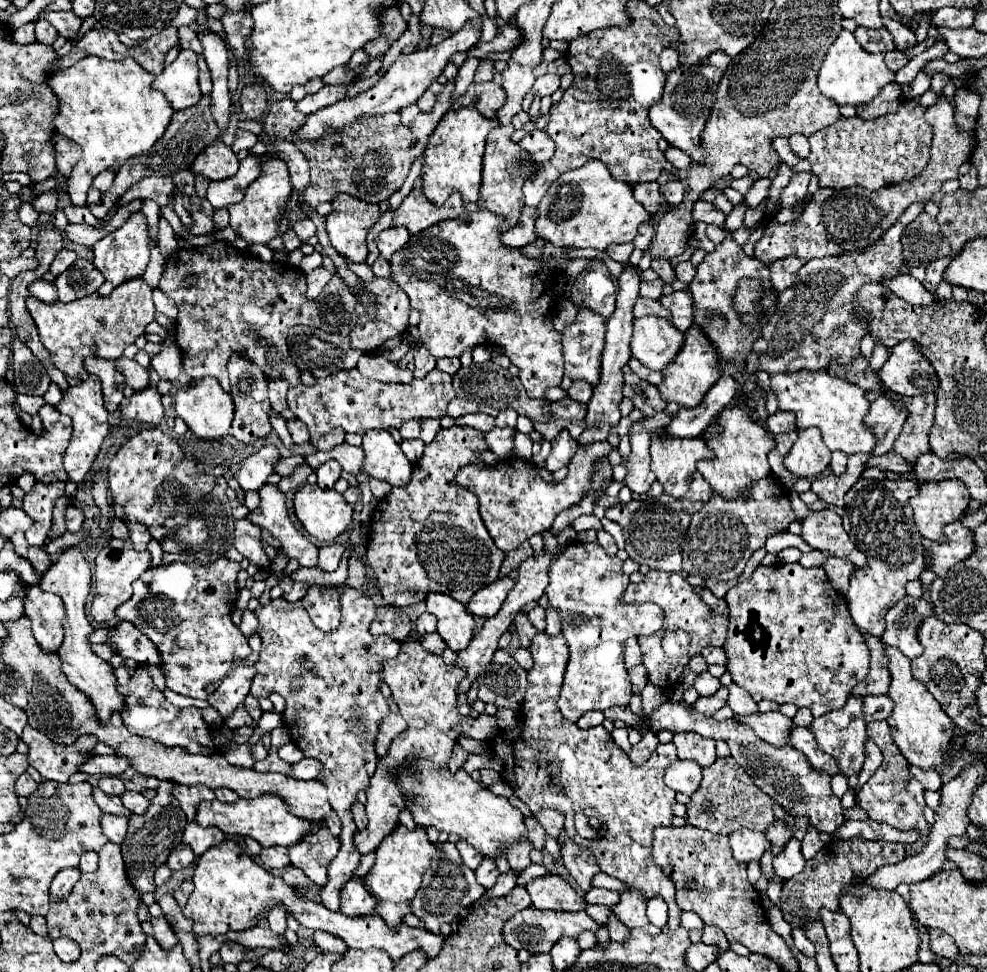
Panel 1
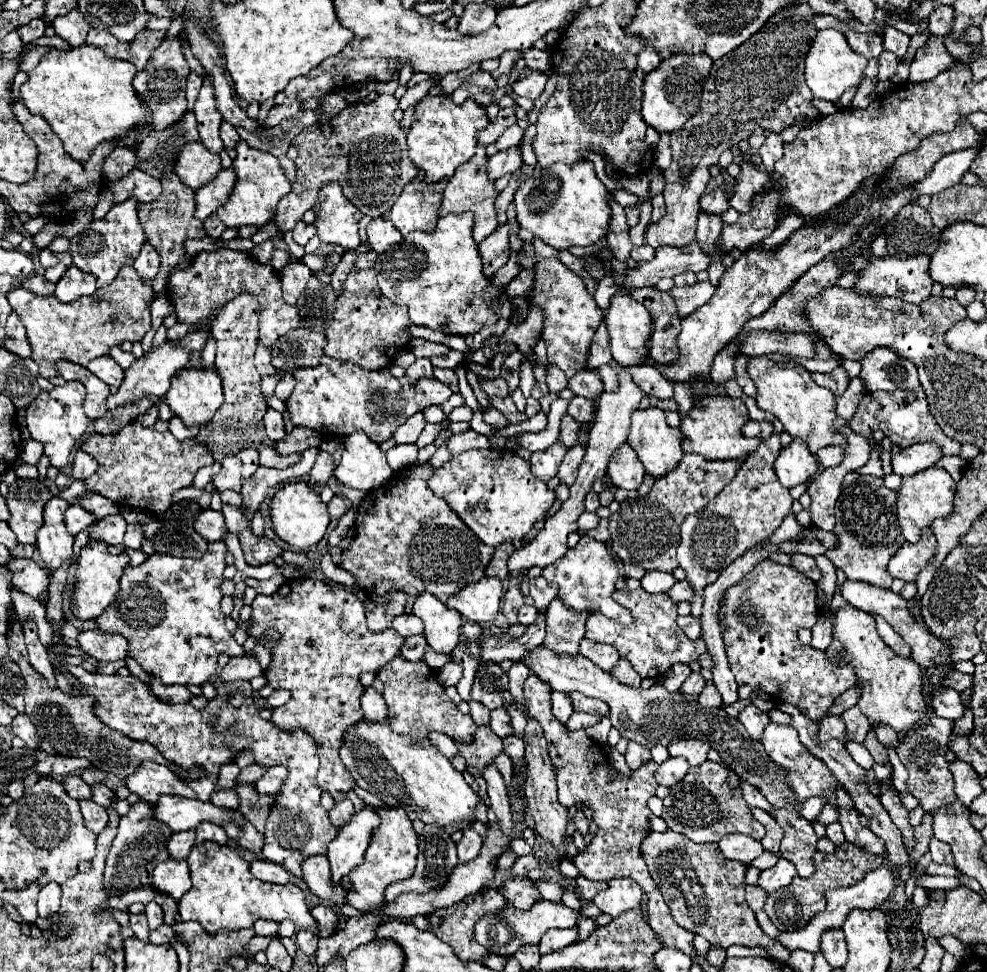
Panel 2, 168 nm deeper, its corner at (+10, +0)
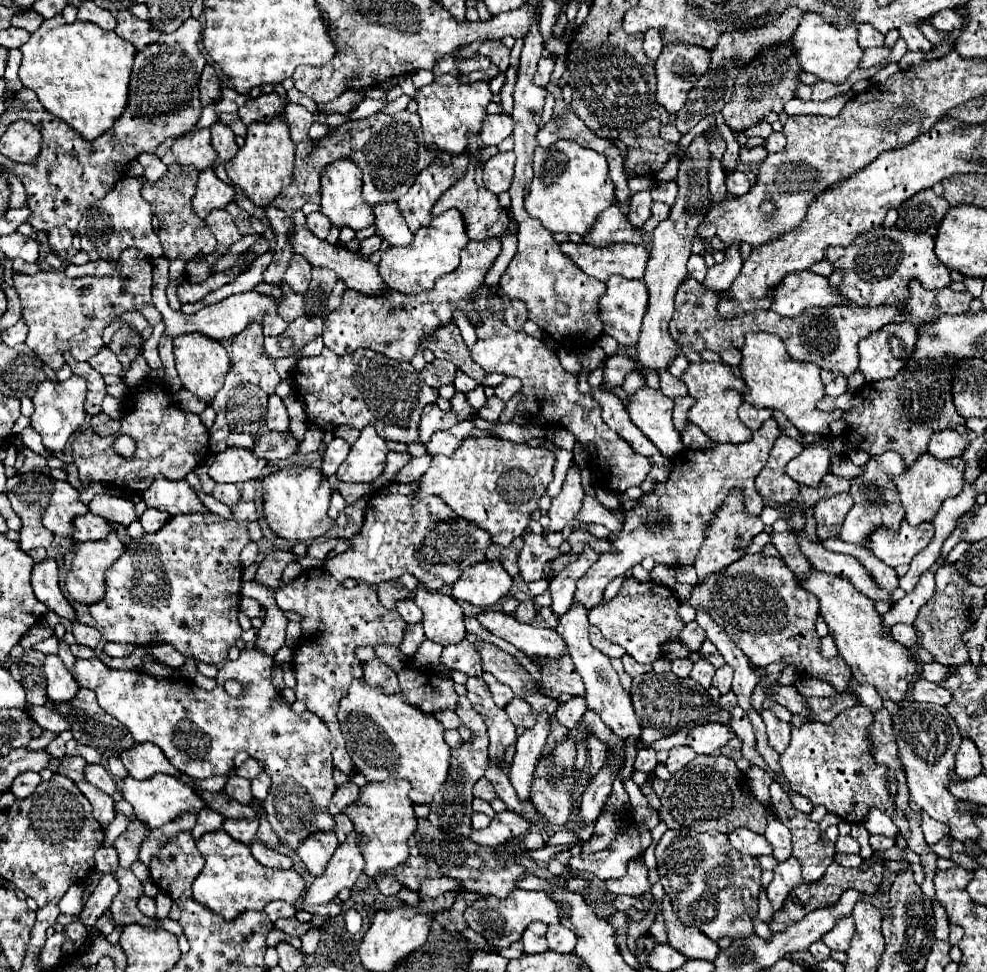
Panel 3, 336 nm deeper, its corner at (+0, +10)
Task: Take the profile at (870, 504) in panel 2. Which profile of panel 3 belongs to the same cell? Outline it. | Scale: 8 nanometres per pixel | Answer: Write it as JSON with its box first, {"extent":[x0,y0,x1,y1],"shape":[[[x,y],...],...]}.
{"extent":[839,459,905,547],"shape":[[[871,459],[865,467],[863,473],[859,477],[853,479],[851,483],[851,497],[855,501],[855,505],[851,507],[851,511],[845,517],[843,529],[839,533],[839,539],[847,541],[847,543],[855,543],[855,545],[863,545],[867,547],[867,533],[871,533],[871,529],[877,529],[879,525],[887,525],[889,529],[897,529],[901,525],[901,521],[905,519],[905,511],[897,493],[897,487],[893,485],[893,481],[887,475],[887,467],[883,469],[881,463],[877,463],[875,459]]]}

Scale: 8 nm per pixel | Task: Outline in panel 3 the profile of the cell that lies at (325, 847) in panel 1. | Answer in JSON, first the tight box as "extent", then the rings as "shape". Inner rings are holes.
{"extent":[75,649,335,849],"shape":[[[241,649],[241,655],[239,655],[237,661],[229,661],[229,659],[227,659],[225,665],[219,669],[219,675],[217,675],[217,687],[215,687],[213,691],[205,691],[205,689],[201,689],[201,687],[197,687],[195,683],[185,681],[185,679],[175,683],[173,679],[157,679],[157,677],[153,677],[153,675],[147,675],[145,671],[115,671],[115,669],[105,667],[105,665],[103,665],[99,659],[95,659],[95,657],[93,657],[93,659],[77,659],[77,661],[75,661],[75,673],[77,673],[75,679],[77,679],[77,683],[79,683],[81,687],[85,687],[85,689],[95,691],[99,705],[101,705],[109,715],[113,715],[121,725],[125,725],[127,731],[131,733],[131,737],[133,737],[135,741],[139,741],[139,743],[143,743],[143,741],[151,741],[151,743],[159,745],[159,747],[163,749],[165,757],[171,761],[171,765],[173,765],[175,769],[179,769],[183,775],[187,775],[187,777],[191,777],[191,779],[207,779],[207,777],[213,777],[213,775],[230,775],[235,768],[235,755],[237,755],[239,751],[247,751],[253,759],[257,759],[257,761],[263,765],[265,773],[271,777],[271,789],[269,789],[267,799],[263,801],[263,809],[265,809],[267,821],[271,823],[271,829],[279,835],[279,839],[281,839],[283,845],[287,845],[287,847],[291,847],[291,849],[297,849],[299,843],[301,843],[305,837],[309,837],[311,833],[317,833],[317,831],[333,831],[333,827],[335,827],[333,815],[331,815],[329,809],[327,809],[329,799],[331,799],[331,793],[335,793],[333,759],[331,759],[331,735],[329,735],[327,725],[323,725],[323,721],[319,721],[319,717],[315,717],[311,711],[295,713],[295,711],[291,709],[291,705],[283,701],[281,693],[279,693],[279,691],[273,687],[273,683],[271,683],[271,671],[273,671],[273,657],[269,657],[269,655],[263,653],[261,649]],[[227,679],[235,679],[235,681],[239,681],[239,683],[245,687],[243,693],[237,695],[237,697],[231,697],[231,695],[223,689],[223,683],[225,683]]]}

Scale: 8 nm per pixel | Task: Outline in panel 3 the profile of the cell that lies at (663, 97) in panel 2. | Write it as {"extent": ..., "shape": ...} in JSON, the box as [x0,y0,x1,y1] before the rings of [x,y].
{"extent":[655,43,709,113],"shape":[[[673,43],[665,45],[655,61],[657,71],[657,101],[669,111],[677,113],[687,99],[687,93],[707,73],[709,51],[697,45]]]}

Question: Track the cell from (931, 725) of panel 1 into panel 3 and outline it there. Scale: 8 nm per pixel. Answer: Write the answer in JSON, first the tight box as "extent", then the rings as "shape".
{"extent":[795,571,917,703],"shape":[[[809,571],[795,577],[803,589],[819,597],[819,613],[827,623],[841,657],[851,667],[853,677],[859,683],[873,685],[881,699],[901,703],[907,695],[911,681],[917,675],[917,661],[913,659],[907,647],[895,643],[889,633],[883,633],[881,615],[875,611],[873,601],[861,591],[857,591],[853,583],[845,577],[837,577],[823,571]]]}

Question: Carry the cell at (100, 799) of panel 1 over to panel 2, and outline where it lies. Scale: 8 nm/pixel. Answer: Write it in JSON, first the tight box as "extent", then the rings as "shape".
{"extent":[63,775,91,799],"shape":[[[73,775],[73,777],[69,777],[69,779],[65,779],[63,781],[65,783],[65,789],[69,791],[69,795],[73,797],[73,799],[91,799],[91,787],[81,779],[81,777],[77,777],[77,775]]]}

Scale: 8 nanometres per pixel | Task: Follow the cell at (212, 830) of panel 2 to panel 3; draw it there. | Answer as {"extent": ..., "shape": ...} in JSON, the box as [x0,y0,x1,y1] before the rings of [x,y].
{"extent":[223,817,259,843],"shape":[[[259,817],[253,819],[227,819],[223,823],[223,829],[241,843],[251,843],[257,837],[257,829],[259,829]]]}

